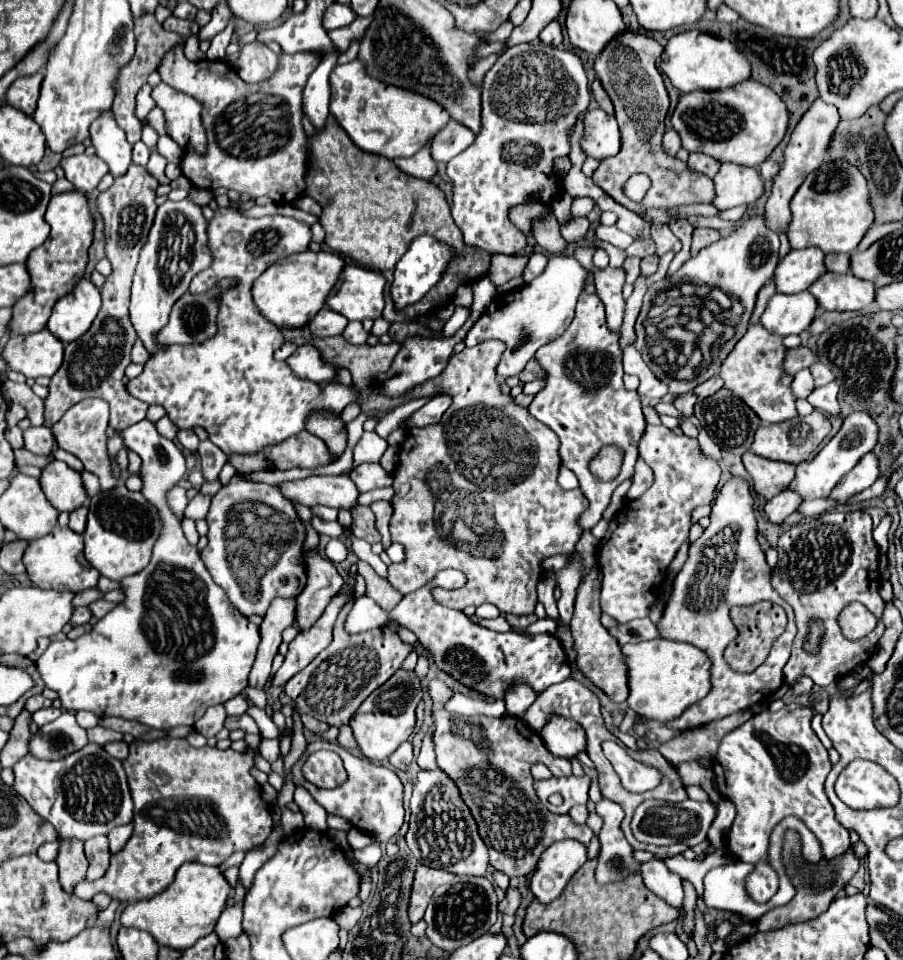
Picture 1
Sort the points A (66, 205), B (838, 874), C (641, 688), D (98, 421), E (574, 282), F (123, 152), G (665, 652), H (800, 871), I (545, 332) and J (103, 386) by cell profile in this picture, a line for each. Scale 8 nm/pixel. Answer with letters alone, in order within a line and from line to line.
A
B H
C G
D
E I
F
J

